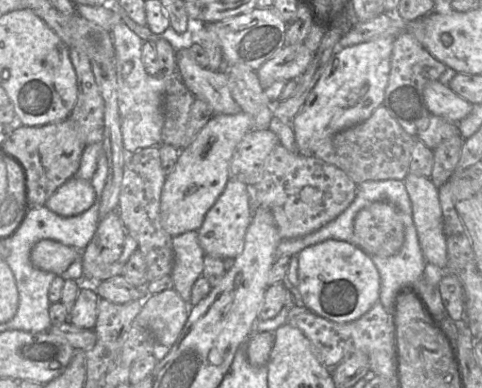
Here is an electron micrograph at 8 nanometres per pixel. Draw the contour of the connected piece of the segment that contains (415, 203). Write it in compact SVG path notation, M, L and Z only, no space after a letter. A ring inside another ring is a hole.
M411 173L404 183L423 256L426 261L446 269L448 253L438 187L430 178Z

